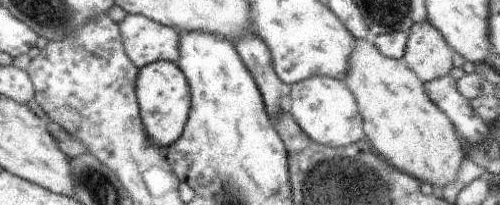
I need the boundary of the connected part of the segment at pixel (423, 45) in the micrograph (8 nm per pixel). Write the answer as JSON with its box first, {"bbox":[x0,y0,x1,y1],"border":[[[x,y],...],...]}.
{"bbox":[402,20,454,83],"border":[[[422,20],[410,26],[402,60],[424,83],[449,75],[454,53],[442,32],[428,20]]]}

